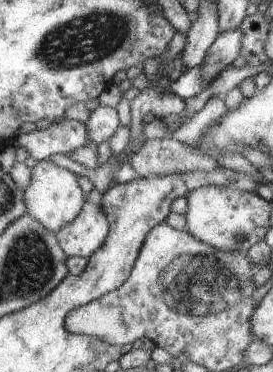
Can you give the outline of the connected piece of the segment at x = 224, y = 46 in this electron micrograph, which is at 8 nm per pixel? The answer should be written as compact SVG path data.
M237 27L233 31L225 31L215 40L209 49L208 58L199 67L203 81L211 85L221 71L225 71L237 57L241 56L241 39L243 39L243 31L241 27Z

